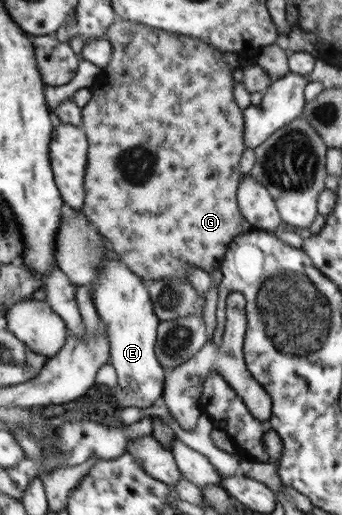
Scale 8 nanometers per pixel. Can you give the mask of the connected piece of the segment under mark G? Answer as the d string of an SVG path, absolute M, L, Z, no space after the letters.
M117 20L109 26L105 38L113 46L109 64L101 69L101 74L91 86L91 100L81 110L82 130L89 141L88 161L84 178L83 212L97 227L97 230L109 243L109 247L116 256L123 261L130 270L146 283L155 279L177 277L188 280L188 268L199 267L211 274L219 269L222 258L233 238L252 229L240 213L238 207L239 160L246 150L244 143L244 116L233 99L233 89L237 84L237 74L231 72L223 60L225 52L205 45L203 41L188 35L178 35L150 28L140 23L131 23L131 20Z

